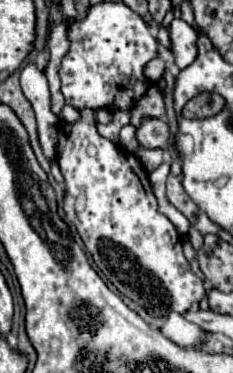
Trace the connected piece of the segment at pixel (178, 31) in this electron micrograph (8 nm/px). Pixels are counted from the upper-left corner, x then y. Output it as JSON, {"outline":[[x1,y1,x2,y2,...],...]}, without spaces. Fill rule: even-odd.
{"outline":[[172,19,170,27,170,45,172,45,172,55,174,55,174,63,184,69,188,67,194,59,196,59,196,31,192,25,188,25,182,19]]}

